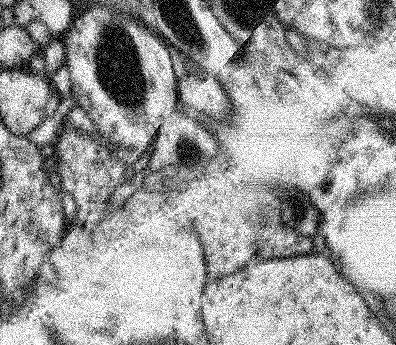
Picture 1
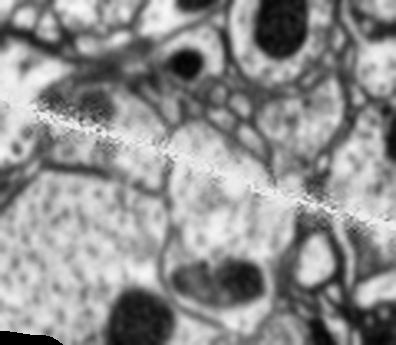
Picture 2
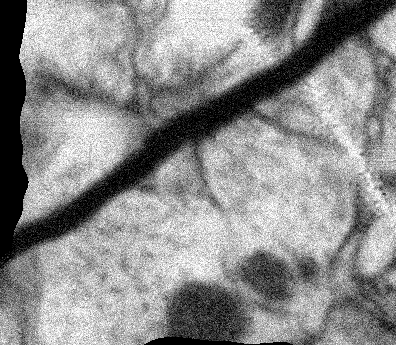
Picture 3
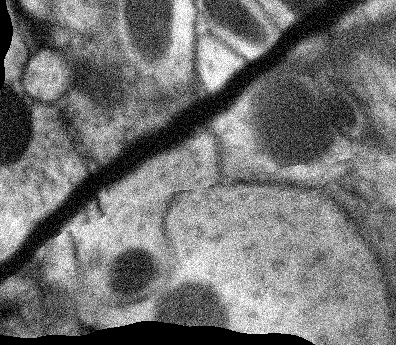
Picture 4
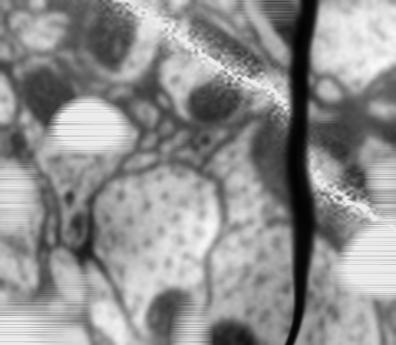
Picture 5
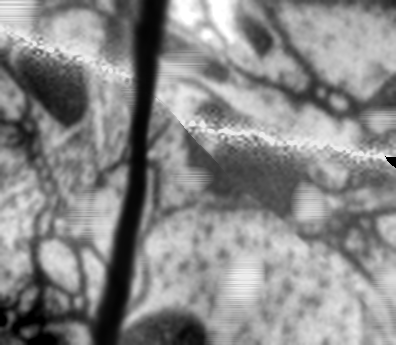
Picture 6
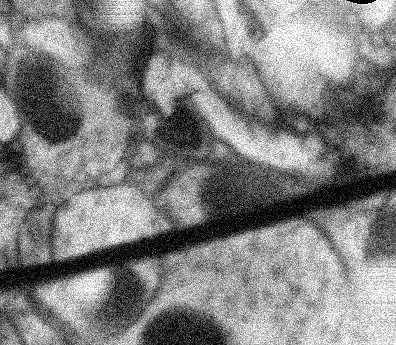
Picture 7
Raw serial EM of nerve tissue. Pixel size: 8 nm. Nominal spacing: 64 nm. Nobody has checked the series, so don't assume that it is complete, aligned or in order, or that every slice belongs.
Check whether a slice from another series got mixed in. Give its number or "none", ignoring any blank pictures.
none

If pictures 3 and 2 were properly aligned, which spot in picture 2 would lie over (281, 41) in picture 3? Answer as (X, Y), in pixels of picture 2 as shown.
(215, 13)

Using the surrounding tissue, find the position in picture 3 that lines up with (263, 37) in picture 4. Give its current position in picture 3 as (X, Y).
(248, 63)

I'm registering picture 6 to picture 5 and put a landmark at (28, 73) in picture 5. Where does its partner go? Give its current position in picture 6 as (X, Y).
(31, 60)

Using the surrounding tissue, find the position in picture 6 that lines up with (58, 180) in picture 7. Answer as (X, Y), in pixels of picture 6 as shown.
(69, 173)

